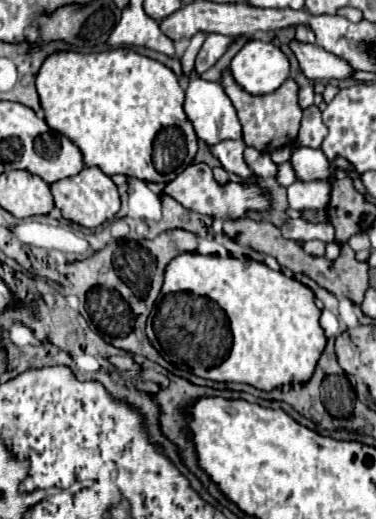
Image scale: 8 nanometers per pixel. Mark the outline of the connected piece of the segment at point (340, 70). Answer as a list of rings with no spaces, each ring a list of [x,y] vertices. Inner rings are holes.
[[[291,38],[289,48],[297,56],[303,74],[311,80],[331,80],[331,78],[341,80],[341,78],[349,78],[353,74],[353,68],[345,60],[325,52],[323,48],[315,46],[315,44],[295,42],[295,38]]]

